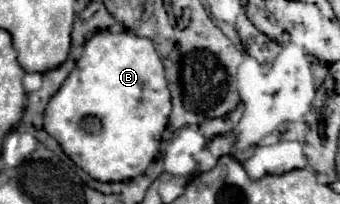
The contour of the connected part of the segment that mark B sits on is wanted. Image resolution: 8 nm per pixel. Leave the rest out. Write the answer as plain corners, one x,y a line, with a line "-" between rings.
102,30
102,32
96,32
86,44
84,44
84,52
80,56
80,60
76,62
76,68
70,72
70,76
64,80
64,84
60,86
60,90
50,98
46,110
44,110
44,130
58,140
58,144
62,146
64,154
76,164
80,166
86,174
90,174
94,180
100,180
100,182
122,182
122,180
130,180
130,178
136,178
140,174
146,172
148,164
154,160
154,156
158,154
158,148
160,148
160,140
162,140
162,132
166,130
166,122
168,122
168,114
170,114
170,90
168,90
168,84
166,84
166,78
164,78
164,66
162,66
162,60
158,56
158,52
154,50
154,44
152,40
148,38
140,38
136,36
134,32
110,32
110,30

